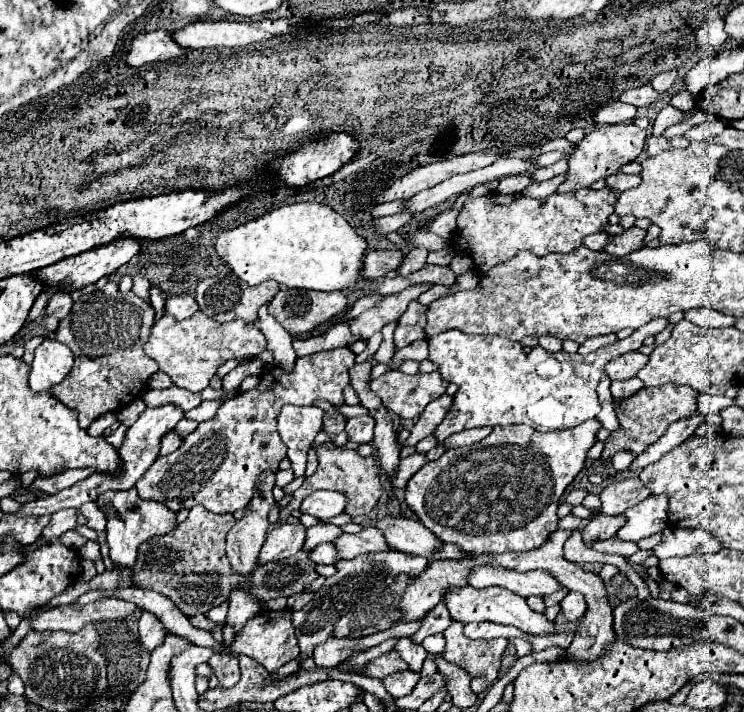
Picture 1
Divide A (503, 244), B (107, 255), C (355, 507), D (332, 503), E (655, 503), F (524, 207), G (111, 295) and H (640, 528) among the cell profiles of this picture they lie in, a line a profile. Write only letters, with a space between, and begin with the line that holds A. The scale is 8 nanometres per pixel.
A F
B
C
D
E H
G

